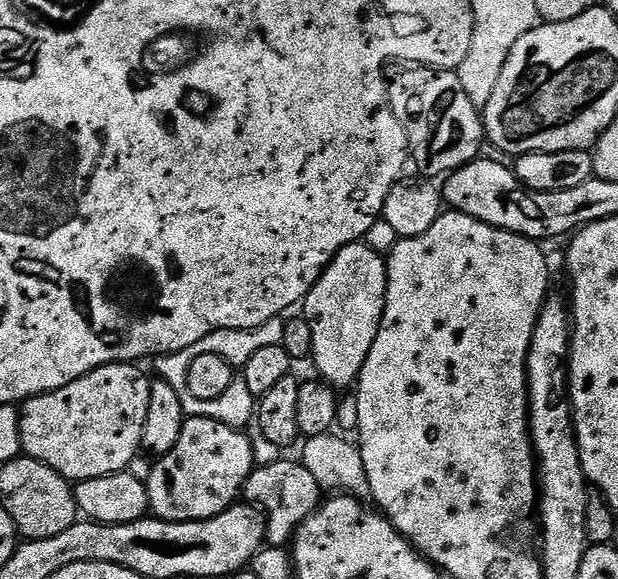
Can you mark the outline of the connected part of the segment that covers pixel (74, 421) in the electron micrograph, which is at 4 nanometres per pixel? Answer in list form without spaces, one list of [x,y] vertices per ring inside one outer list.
[[[133,363],[96,369],[64,389],[26,400],[20,407],[22,450],[71,481],[95,479],[127,470],[142,451],[151,380]]]

